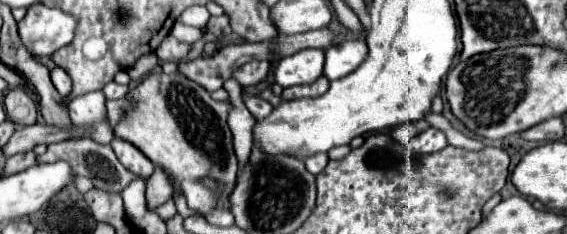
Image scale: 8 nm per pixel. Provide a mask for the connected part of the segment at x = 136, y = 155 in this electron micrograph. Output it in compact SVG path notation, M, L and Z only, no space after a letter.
M116 137L116 139L112 141L112 149L114 149L116 157L120 159L120 163L122 163L128 171L132 171L134 175L142 177L144 181L152 175L152 171L154 171L152 161L150 161L140 149L136 149L134 145L130 145L128 141L122 141L122 139Z

